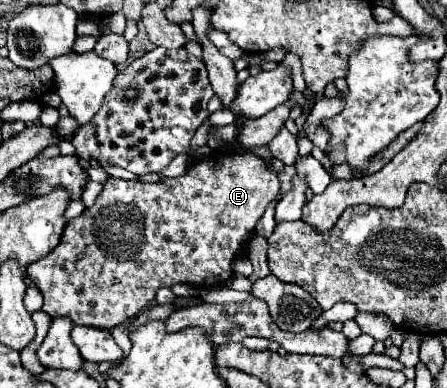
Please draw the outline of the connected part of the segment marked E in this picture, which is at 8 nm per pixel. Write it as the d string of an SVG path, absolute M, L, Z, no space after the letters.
M252 152L216 156L216 164L192 162L184 176L156 184L108 178L96 204L66 224L60 244L28 266L28 278L40 288L44 296L42 310L52 318L68 316L74 324L110 330L148 308L162 286L192 284L212 288L226 284L232 276L232 260L254 236L256 222L278 190L276 172Z

